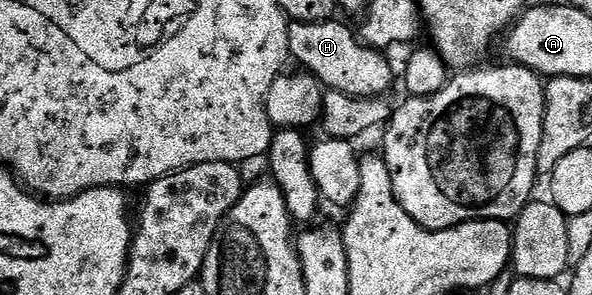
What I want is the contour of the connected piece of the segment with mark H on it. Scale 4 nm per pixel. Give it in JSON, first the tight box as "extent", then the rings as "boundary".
{"extent":[287,19,393,97],"boundary":[[[338,19],[328,21],[294,21],[290,20],[287,31],[287,43],[289,44],[289,56],[295,62],[298,61],[300,68],[310,77],[317,78],[326,90],[351,95],[352,97],[385,97],[388,89],[393,85],[393,65],[388,61],[386,54],[379,49],[373,49],[358,39]]]}

